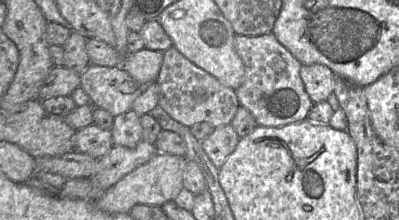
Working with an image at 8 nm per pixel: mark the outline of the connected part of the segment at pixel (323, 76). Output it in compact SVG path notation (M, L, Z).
M302 64L300 76L314 104L327 100L334 90L336 74L326 65Z

